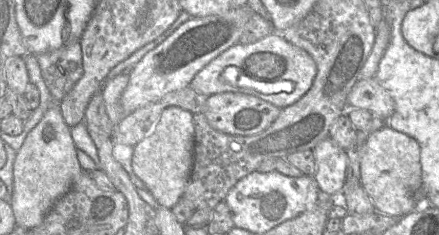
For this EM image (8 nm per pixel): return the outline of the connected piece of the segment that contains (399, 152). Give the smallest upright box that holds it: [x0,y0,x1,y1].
[360,124,422,218]

